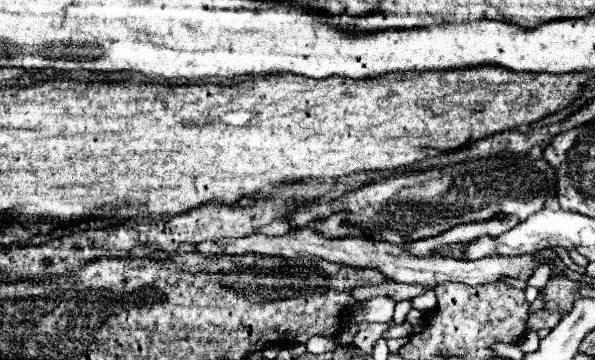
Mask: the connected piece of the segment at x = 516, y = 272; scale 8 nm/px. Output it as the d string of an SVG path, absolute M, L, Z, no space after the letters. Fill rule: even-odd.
M308 226L296 232L290 232L286 236L266 236L266 234L250 234L244 238L224 238L224 240L216 240L216 242L202 242L196 246L196 252L200 252L206 258L214 258L214 256L238 256L238 254L248 254L248 252L262 252L262 254L280 254L280 256L288 256L288 258L296 258L296 256L316 256L316 258L324 258L330 262L340 262L340 264L350 264L350 266L370 266L370 268L378 268L384 276L388 276L394 282L404 282L404 284L420 284L424 288L424 292L434 290L438 284L444 282L462 282L468 286L480 286L480 284L494 284L506 278L518 278L518 280L528 280L534 270L540 264L550 262L548 258L538 258L536 254L526 254L526 256L486 256L484 260L472 260L472 262L464 262L464 260L454 260L454 258L446 258L446 256L412 256L408 252L404 252L402 246L396 244L388 244L388 242L368 242L364 238L328 238L324 236L318 228Z

